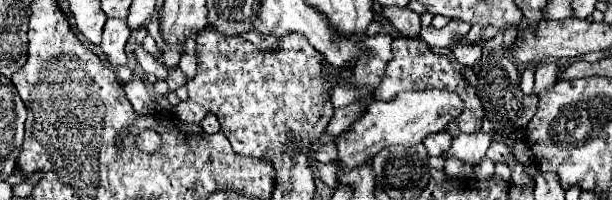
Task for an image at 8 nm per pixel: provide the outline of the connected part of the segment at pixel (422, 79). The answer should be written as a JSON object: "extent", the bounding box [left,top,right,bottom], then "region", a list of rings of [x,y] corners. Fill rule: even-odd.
{"extent":[374,37,484,135],"region":[[[410,37],[394,39],[392,51],[394,51],[394,59],[390,61],[390,67],[386,69],[386,75],[384,75],[378,91],[374,91],[376,99],[390,101],[400,91],[418,91],[418,89],[458,91],[458,95],[462,95],[462,101],[464,101],[464,111],[458,119],[454,119],[454,123],[450,123],[450,127],[446,127],[446,131],[452,135],[458,135],[460,131],[480,131],[484,111],[474,93],[474,87],[468,85],[466,79],[462,79],[462,75],[452,67],[452,63],[446,55],[434,55],[422,39],[410,39]]]}

